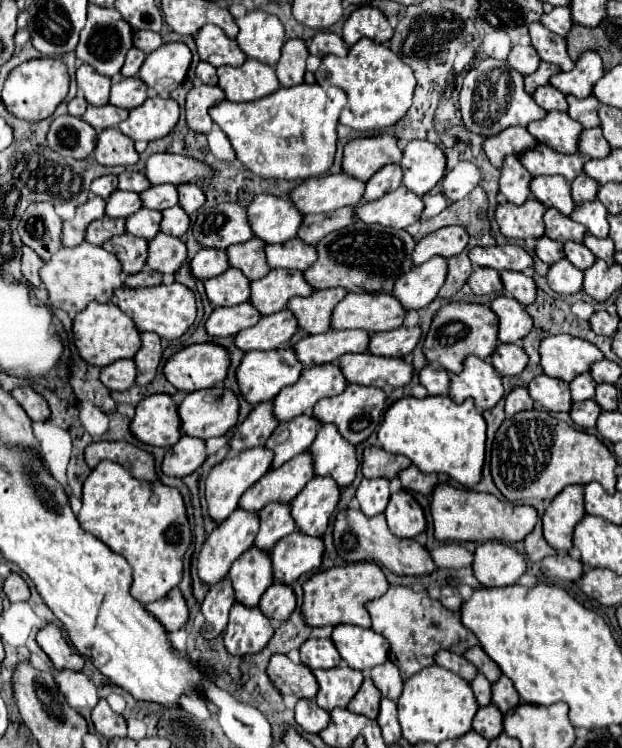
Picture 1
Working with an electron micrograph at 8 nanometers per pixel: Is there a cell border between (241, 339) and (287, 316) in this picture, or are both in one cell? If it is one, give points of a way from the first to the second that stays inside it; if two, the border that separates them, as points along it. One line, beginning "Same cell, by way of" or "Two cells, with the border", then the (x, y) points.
Same cell, by way of (270, 321)

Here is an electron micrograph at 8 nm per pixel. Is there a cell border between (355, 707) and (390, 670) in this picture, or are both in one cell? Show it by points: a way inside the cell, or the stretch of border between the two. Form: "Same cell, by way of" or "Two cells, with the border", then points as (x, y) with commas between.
Two cells, with the border (368, 674), (372, 678), (373, 684), (376, 685), (376, 687), (380, 690), (381, 696), (383, 696), (383, 698)

